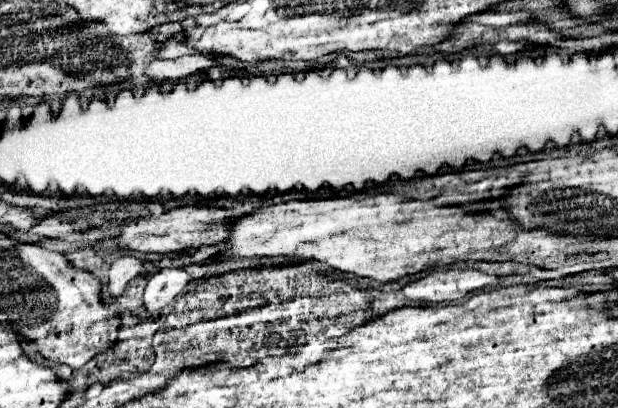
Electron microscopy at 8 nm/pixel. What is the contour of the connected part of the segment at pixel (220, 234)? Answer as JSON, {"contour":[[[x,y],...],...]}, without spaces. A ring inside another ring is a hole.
{"contour":[[[182,206],[174,208],[170,212],[164,212],[162,216],[150,216],[140,218],[130,224],[122,224],[122,234],[116,238],[122,248],[136,250],[136,252],[184,252],[184,250],[196,250],[200,246],[212,246],[220,244],[228,238],[226,234],[226,222],[234,220],[234,216],[226,214],[224,208],[198,208],[198,206]]]}

